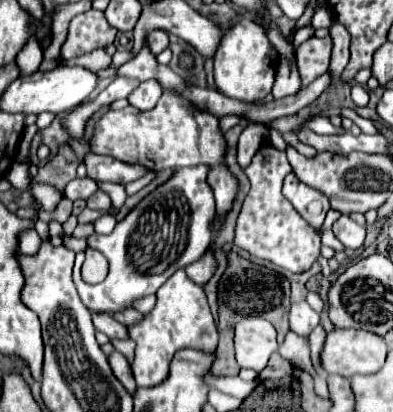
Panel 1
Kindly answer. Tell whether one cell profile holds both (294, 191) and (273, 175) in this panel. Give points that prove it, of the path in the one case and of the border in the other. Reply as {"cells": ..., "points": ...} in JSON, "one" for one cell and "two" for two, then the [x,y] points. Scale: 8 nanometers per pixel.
{"cells":"two","points":[[293,172],[285,177],[282,194],[311,227],[319,230],[330,208]]}

